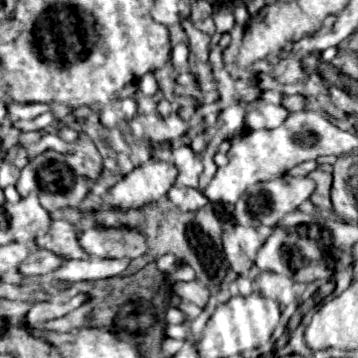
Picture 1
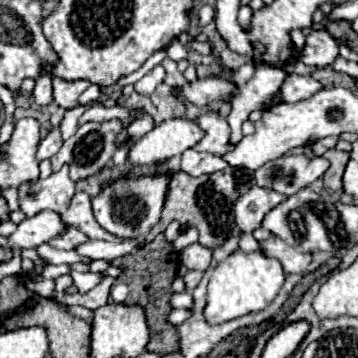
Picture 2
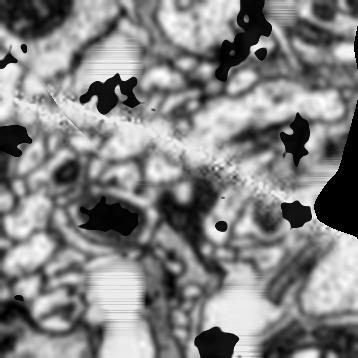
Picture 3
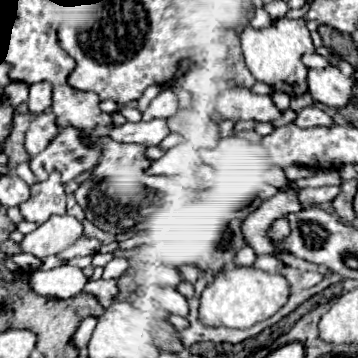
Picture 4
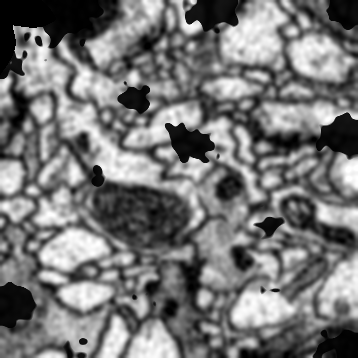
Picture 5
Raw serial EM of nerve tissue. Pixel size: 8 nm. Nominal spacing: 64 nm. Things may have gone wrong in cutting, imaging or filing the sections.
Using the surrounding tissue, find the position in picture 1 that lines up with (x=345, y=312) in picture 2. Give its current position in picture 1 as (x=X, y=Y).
(x=336, y=343)

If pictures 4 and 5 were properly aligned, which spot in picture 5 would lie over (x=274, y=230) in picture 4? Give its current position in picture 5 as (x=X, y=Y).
(x=258, y=213)

